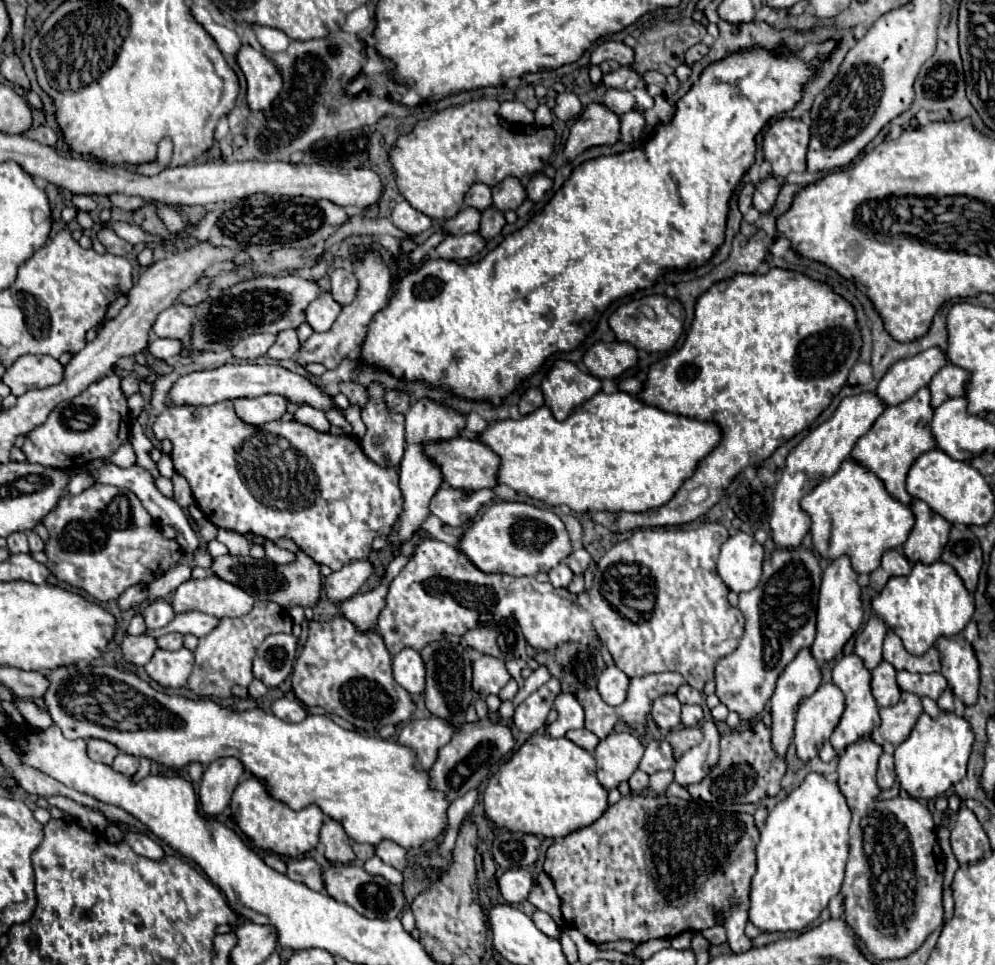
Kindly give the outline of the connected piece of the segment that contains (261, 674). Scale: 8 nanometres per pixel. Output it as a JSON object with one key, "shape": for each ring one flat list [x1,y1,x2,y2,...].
{"shape":[[270,634,254,658,254,678,262,680,268,688,274,688,286,680,296,660,298,638,292,634]]}

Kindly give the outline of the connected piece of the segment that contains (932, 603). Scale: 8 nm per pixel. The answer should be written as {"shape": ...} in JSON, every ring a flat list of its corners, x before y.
{"shape":[[914,564,910,576,894,576,872,600,874,612,896,632,910,654,924,654,940,636,956,636,974,614,974,596,962,584,962,578,942,564]]}

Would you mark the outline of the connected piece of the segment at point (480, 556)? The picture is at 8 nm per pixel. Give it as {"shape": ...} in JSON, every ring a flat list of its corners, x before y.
{"shape":[[494,502,484,510,484,516,476,518,466,532,460,536,456,546,468,560,486,574,510,574,510,576,534,576,536,572,548,572,554,568,560,560,564,560,570,552,570,538,566,532,564,522,550,510,540,510,534,506,528,506,524,502]]}

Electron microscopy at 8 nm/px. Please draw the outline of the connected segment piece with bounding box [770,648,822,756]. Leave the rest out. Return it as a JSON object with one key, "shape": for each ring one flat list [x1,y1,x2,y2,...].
{"shape":[[802,648,802,652,798,652,798,656,780,674,776,690,774,690,772,700,770,700,770,704,772,704,772,746,780,756,786,754,786,748,792,740,794,718,796,718,796,710,798,710,800,702,804,698,808,698,810,694,814,694,816,688,820,686,820,682,822,682,822,672,820,672,820,666,814,660,810,648]]}

